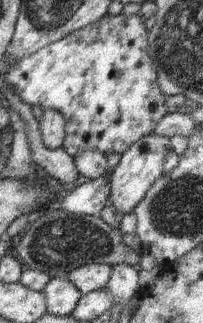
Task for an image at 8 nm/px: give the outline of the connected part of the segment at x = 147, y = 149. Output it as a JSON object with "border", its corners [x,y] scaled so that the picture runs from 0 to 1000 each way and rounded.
{"border":[[[744,412],[660,440],[601,480],[591,502],[542,542],[537,635],[567,638],[611,666],[640,659],[714,607],[734,579],[803,539],[803,502],[847,464],[823,424]]]}

